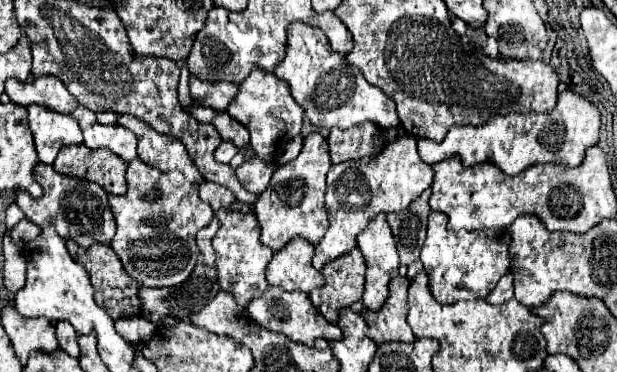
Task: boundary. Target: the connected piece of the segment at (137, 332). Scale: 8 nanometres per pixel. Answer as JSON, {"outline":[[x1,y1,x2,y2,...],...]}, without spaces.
{"outline":[[128,316,124,320,116,320,114,326,116,326,116,332,126,342,132,342,132,344,140,344,140,342,150,340,156,330,156,326,142,316]]}

